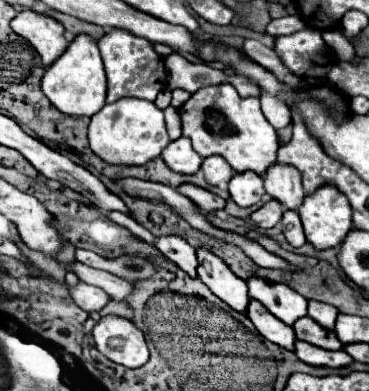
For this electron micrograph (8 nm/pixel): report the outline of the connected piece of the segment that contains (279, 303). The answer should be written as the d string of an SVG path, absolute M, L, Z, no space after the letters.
M257 277L247 281L249 297L259 301L269 313L291 325L307 315L307 299L283 283L267 283Z

